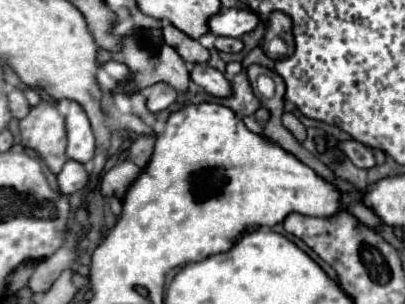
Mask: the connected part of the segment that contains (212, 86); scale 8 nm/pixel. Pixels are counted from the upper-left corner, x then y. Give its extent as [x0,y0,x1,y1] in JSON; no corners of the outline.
[190,63,230,97]

